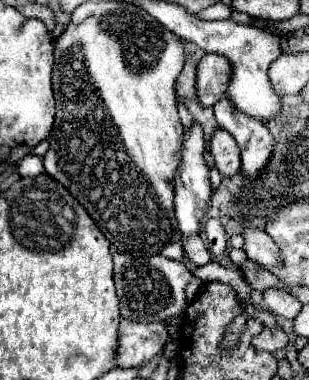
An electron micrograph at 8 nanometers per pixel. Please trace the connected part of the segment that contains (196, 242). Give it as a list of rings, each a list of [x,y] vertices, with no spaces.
[[[190,236],[190,240],[186,242],[182,242],[180,240],[180,244],[182,244],[182,248],[184,248],[184,254],[188,254],[188,258],[196,264],[196,266],[204,266],[204,264],[208,264],[212,258],[210,258],[210,252],[208,252],[208,248],[206,248],[206,244],[204,244],[204,240],[202,238],[198,238],[198,236]]]

